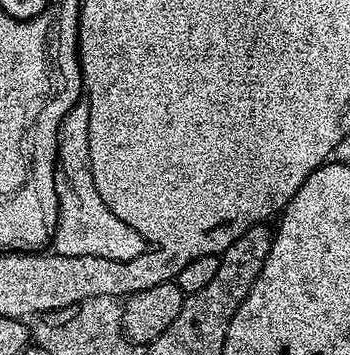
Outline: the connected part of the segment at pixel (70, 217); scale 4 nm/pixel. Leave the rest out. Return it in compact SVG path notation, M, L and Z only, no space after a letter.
M84 99L77 101L59 125L56 139L55 193L58 221L51 240L54 254L131 261L148 250L149 244L145 238L107 209L106 202L95 188L90 161L90 105Z

